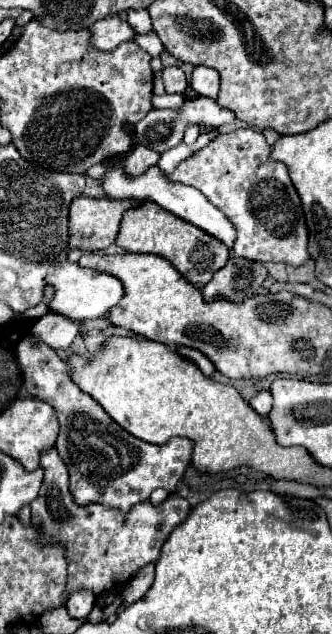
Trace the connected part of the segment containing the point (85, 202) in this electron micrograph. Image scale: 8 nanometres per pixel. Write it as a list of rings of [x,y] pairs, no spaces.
[[[75,197],[69,207],[69,249],[83,249],[83,251],[103,251],[107,249],[117,233],[121,217],[127,209],[139,205],[135,199],[91,199],[91,197]]]

